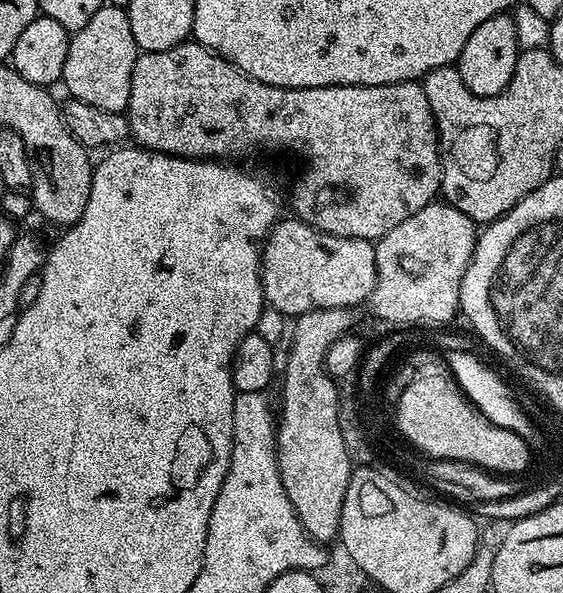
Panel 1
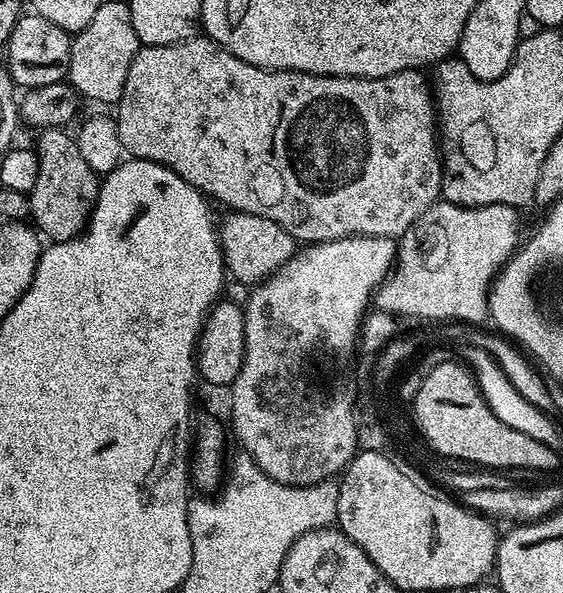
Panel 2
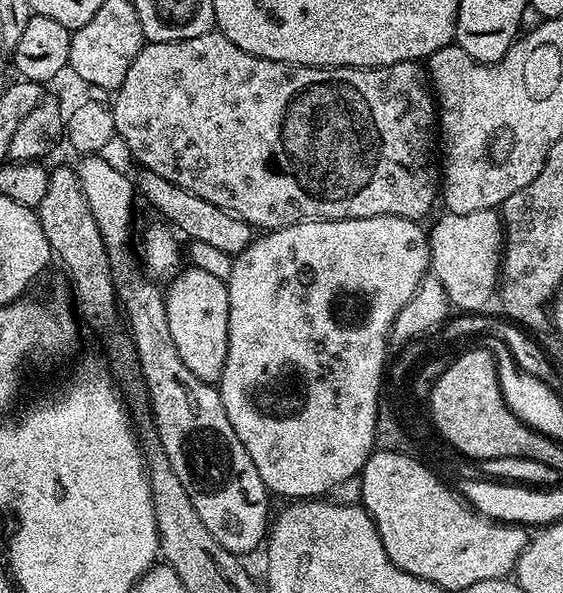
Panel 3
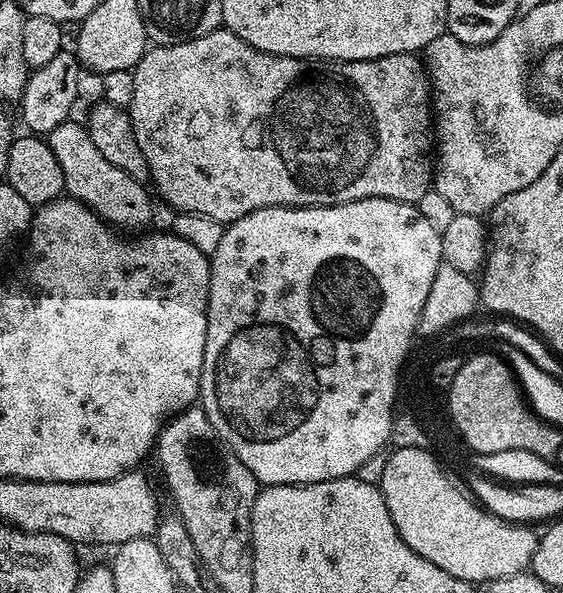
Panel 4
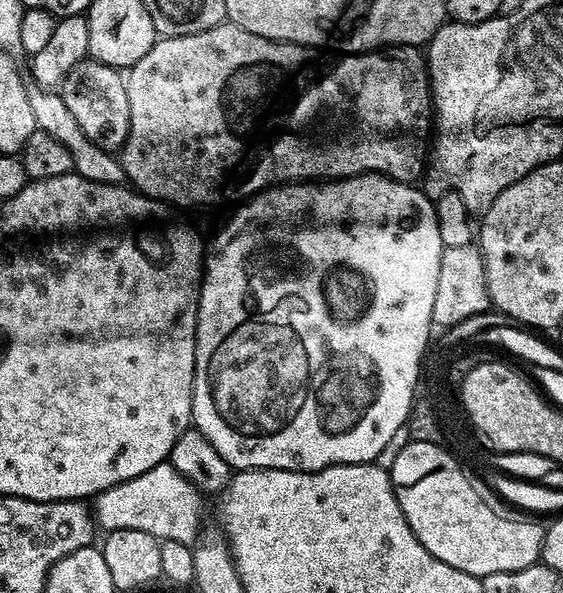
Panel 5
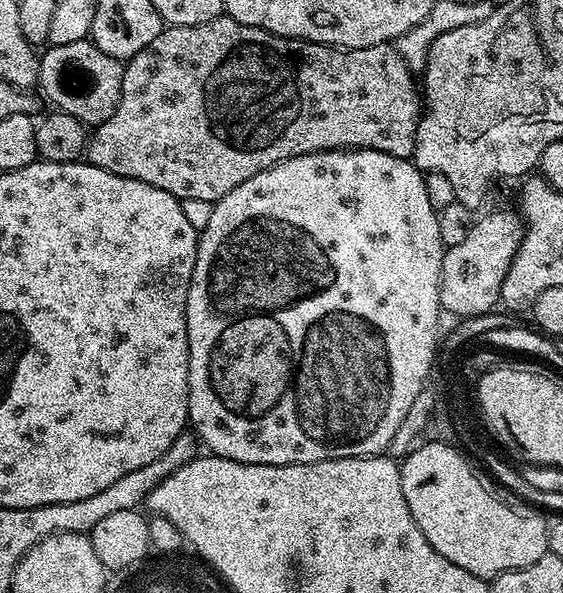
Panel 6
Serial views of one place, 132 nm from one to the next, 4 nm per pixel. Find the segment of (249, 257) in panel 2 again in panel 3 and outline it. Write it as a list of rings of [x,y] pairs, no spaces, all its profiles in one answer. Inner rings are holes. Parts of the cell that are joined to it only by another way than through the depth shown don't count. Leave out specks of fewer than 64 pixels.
[[[144,170],[139,173],[138,192],[152,203],[153,208],[161,212],[163,219],[177,233],[189,236],[216,252],[229,252],[235,254],[251,244],[254,239],[254,229],[251,224],[241,220],[239,216],[214,206],[214,202],[206,202],[206,198],[198,198],[198,194],[190,194],[190,190],[182,190],[182,186],[174,186],[174,182],[166,182],[162,174]]]

